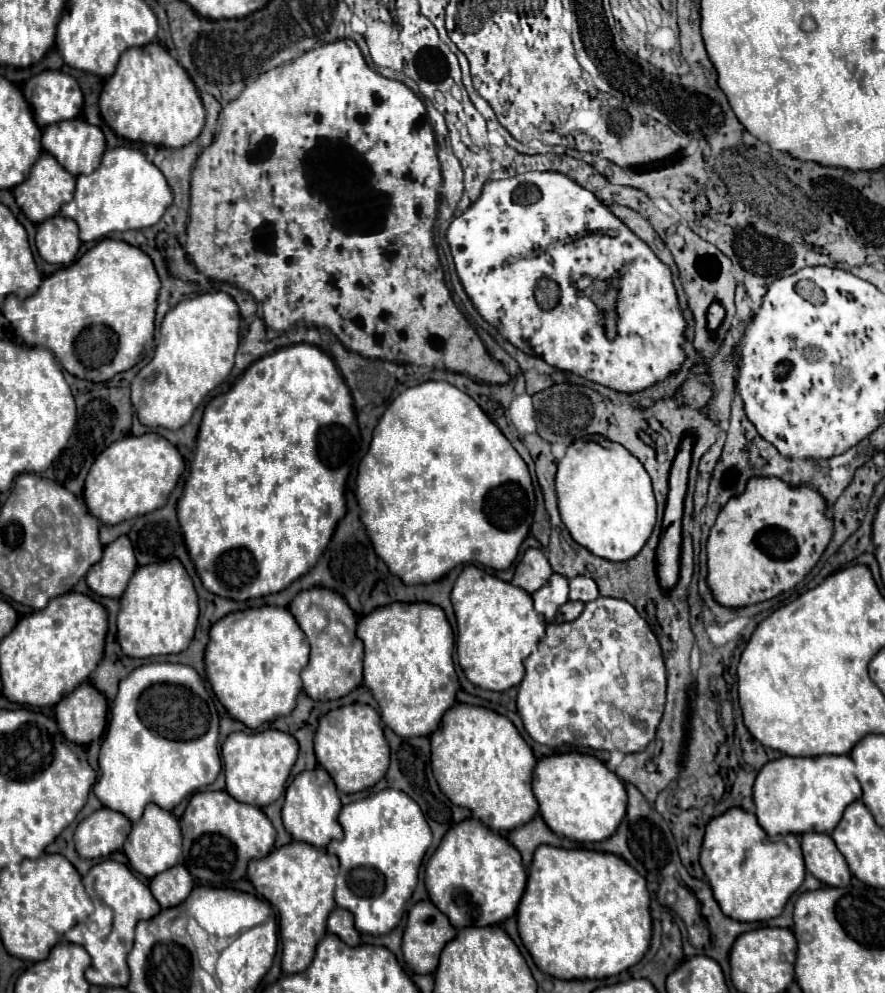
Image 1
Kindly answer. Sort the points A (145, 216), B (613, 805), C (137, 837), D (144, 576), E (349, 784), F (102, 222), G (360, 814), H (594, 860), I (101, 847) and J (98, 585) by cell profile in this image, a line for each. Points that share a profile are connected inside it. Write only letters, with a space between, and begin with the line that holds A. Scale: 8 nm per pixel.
A F
B
C
D
E
G
H
I
J

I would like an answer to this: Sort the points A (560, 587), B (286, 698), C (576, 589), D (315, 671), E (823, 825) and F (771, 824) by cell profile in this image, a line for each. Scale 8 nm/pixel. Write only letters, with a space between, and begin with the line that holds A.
A
B
C
D
E F

